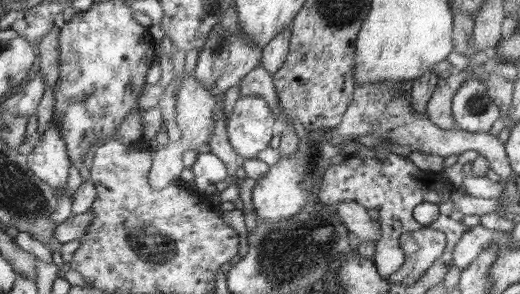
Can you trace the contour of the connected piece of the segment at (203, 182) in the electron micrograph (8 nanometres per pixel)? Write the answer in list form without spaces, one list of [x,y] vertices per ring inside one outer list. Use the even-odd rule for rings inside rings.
[[[214,153],[198,154],[191,169],[196,190],[205,195],[214,194],[219,181],[229,180],[226,164]]]

